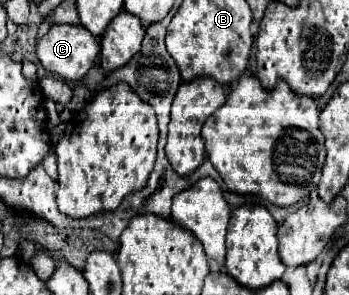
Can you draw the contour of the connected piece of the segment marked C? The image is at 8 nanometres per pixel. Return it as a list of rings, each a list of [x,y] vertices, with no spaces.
[[[52,24],[50,30],[36,44],[36,56],[40,64],[48,72],[54,72],[64,80],[74,80],[74,82],[84,78],[84,74],[92,68],[98,52],[100,52],[98,40],[84,26],[70,26],[70,24]]]

